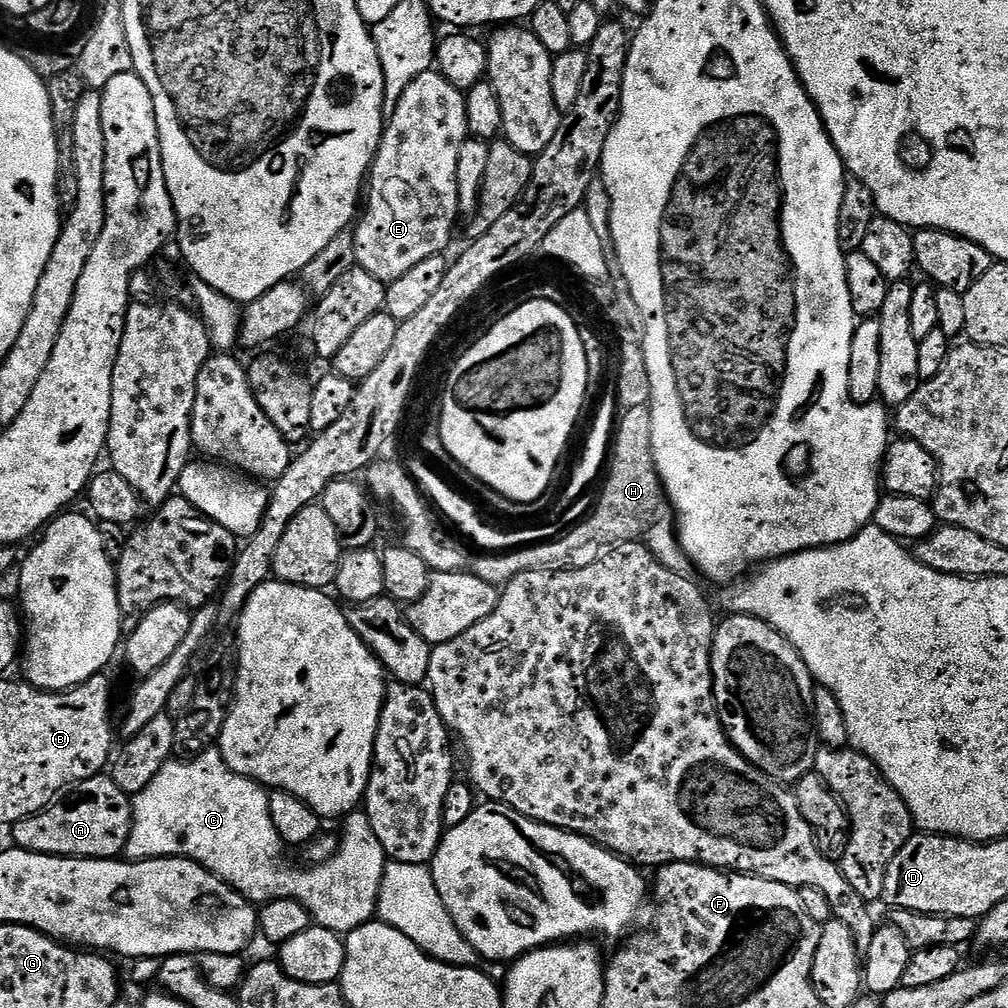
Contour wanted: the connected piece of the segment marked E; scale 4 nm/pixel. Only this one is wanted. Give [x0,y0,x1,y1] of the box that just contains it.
[352,70,469,286]

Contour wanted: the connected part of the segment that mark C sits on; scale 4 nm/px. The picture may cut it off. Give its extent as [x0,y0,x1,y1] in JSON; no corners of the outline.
[123,750,386,934]

